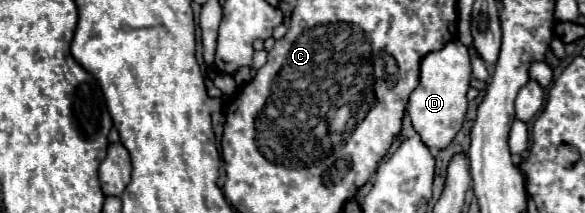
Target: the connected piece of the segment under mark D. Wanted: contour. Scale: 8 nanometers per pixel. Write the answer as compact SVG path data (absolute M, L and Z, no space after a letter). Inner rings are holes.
M460 40L448 42L442 50L430 52L420 62L420 82L410 94L408 114L412 118L414 130L420 134L428 148L446 148L454 136L460 132L466 116L466 92L472 78L472 58L468 46Z

